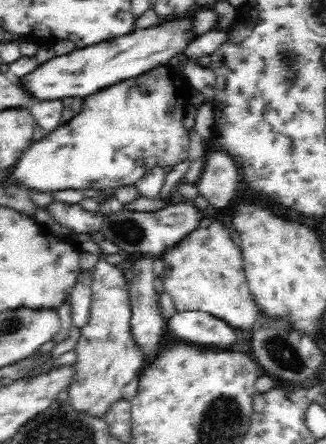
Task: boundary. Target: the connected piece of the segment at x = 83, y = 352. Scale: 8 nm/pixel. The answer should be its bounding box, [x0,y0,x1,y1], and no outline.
[67,252,148,418]

